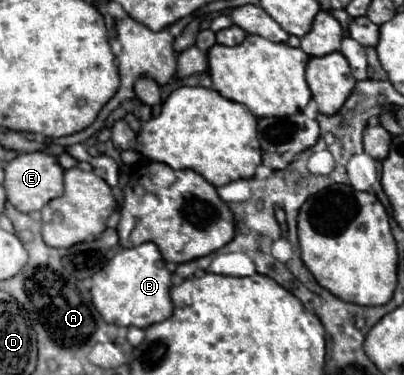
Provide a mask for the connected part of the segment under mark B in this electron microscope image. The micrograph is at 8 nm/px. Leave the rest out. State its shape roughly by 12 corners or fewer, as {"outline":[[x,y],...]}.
{"outline":[[158,247],[120,249],[92,275],[106,323],[146,329],[174,311]]}

